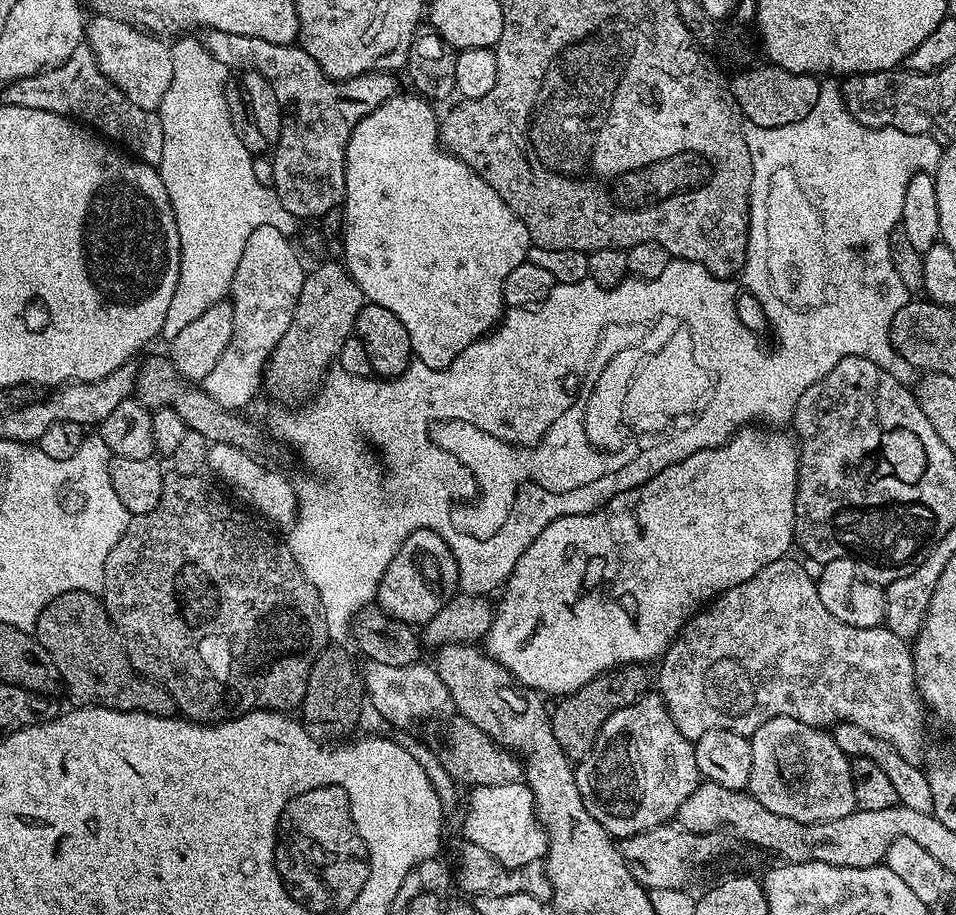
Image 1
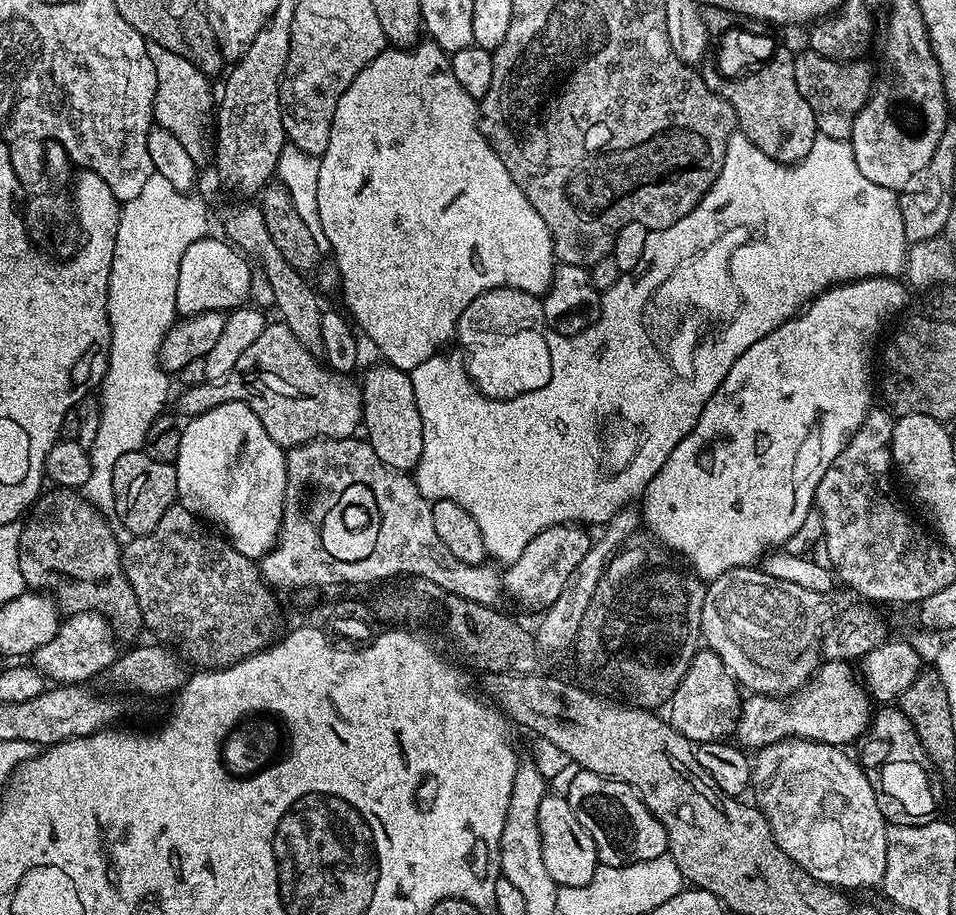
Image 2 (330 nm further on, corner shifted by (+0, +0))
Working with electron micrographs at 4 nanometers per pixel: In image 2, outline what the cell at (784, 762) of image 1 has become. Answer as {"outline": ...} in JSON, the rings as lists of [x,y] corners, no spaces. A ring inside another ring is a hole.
{"outline":[[[789,738],[759,749],[752,769],[755,803],[762,809],[780,849],[802,866],[806,874],[833,888],[872,888],[886,874],[886,842],[889,825],[878,806],[878,798],[864,769],[847,756],[843,747],[818,740]]]}

